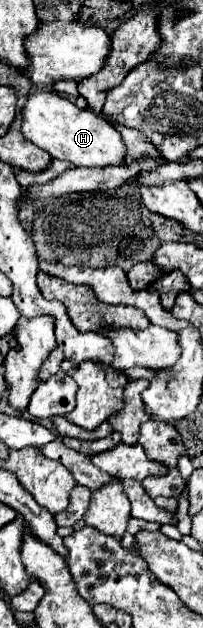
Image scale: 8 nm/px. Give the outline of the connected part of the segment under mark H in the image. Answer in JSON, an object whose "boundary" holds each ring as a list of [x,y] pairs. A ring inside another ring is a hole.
{"boundary":[[[36,92],[28,98],[26,106],[22,108],[22,114],[24,114],[22,134],[36,146],[44,148],[56,160],[66,160],[72,166],[86,168],[124,164],[126,146],[120,138],[120,132],[114,128],[112,122],[94,114],[92,110],[86,108],[82,110],[76,104],[52,92]]]}

